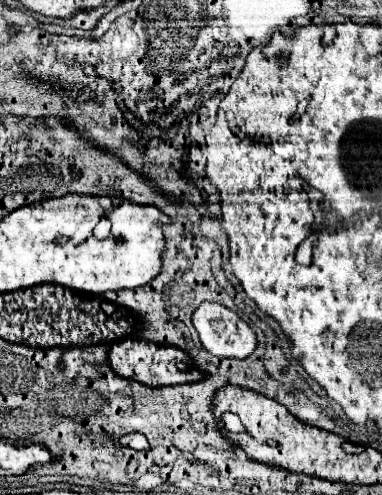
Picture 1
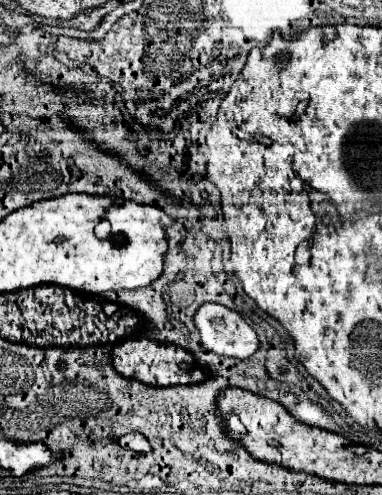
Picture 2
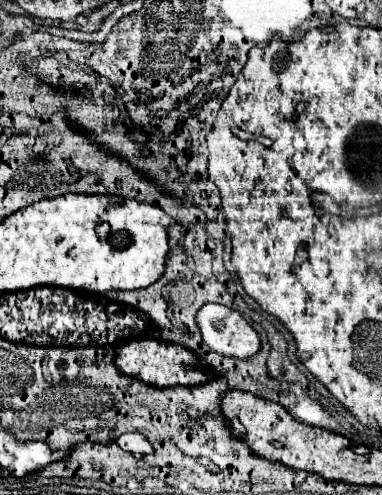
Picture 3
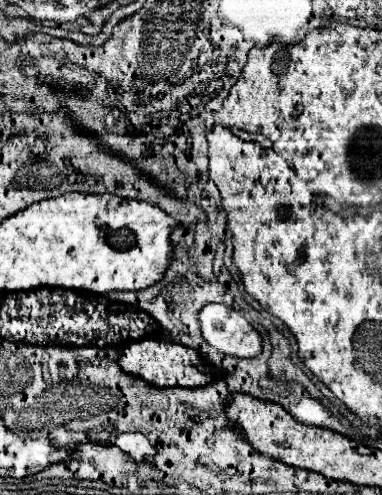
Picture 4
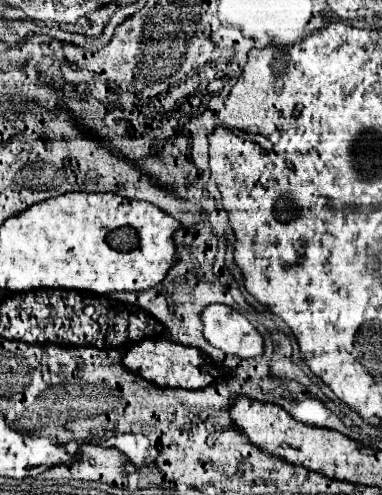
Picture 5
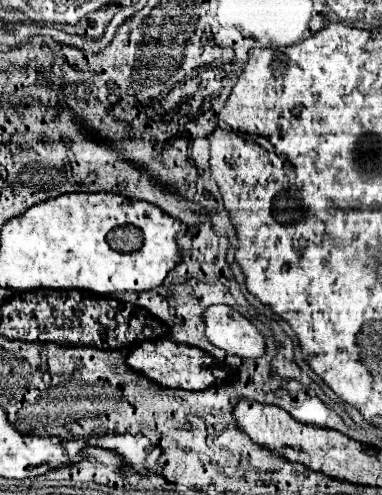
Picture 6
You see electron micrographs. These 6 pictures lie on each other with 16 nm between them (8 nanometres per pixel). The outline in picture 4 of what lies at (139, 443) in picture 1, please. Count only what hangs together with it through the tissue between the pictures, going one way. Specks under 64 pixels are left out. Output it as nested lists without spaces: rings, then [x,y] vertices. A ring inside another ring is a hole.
[[[120,434],[120,436],[116,436],[116,440],[110,440],[110,446],[118,446],[136,464],[142,464],[148,458],[156,456],[154,446],[148,442],[148,438],[144,434]]]

